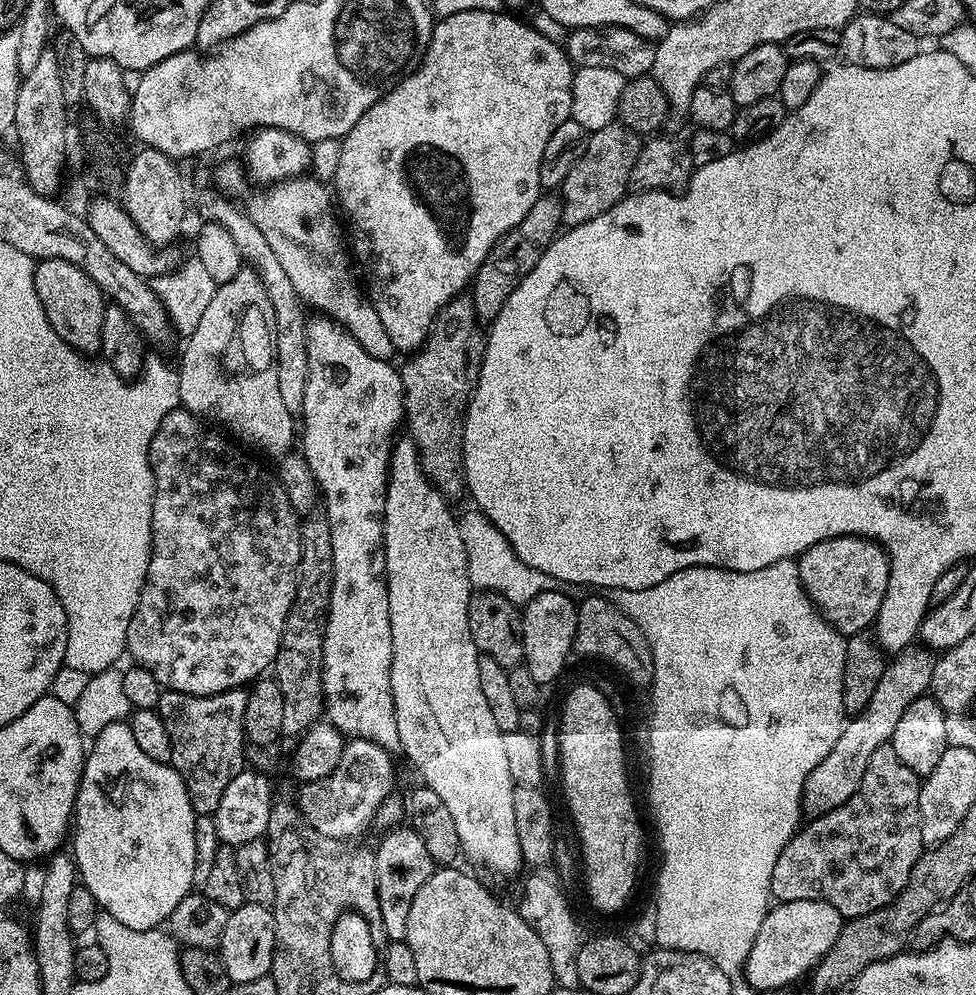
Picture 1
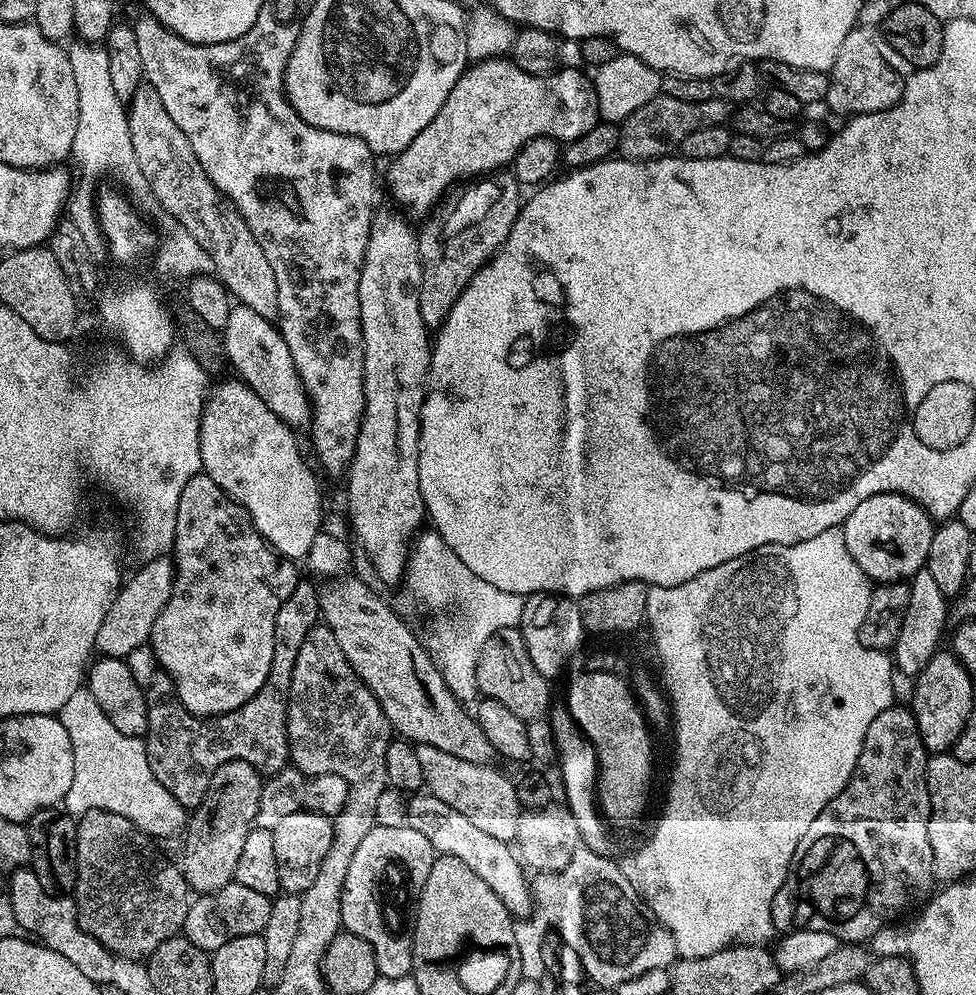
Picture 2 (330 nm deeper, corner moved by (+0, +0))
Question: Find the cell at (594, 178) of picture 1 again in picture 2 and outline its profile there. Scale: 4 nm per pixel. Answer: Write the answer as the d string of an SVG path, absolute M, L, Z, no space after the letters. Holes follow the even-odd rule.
M661 94L646 102L646 106L634 110L634 114L619 125L618 152L625 160L657 160L660 156L670 156L679 149L686 134L706 126L727 125L733 116L733 105L727 100L713 98L706 102L681 102L679 98Z

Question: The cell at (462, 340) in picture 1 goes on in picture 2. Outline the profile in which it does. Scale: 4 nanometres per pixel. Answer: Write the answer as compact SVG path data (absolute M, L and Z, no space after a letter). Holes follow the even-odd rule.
M497 170L453 187L444 199L428 213L421 223L425 224L419 225L418 239L420 241L420 265L422 266L420 309L422 310L422 322L428 329L439 329L444 319L450 314L454 302L458 302L462 290L466 290L466 286L472 281L474 273L483 264L487 264L496 255L500 246L506 242L522 207L520 192L522 192L522 185L517 182L511 171Z

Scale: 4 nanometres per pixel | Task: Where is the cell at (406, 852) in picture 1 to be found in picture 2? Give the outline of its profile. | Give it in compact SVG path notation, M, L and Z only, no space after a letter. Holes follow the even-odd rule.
M381 824L372 828L370 834L362 838L358 850L354 850L354 859L350 861L350 870L346 870L346 882L342 886L342 928L370 942L381 976L402 978L411 973L416 904L437 855L418 830Z

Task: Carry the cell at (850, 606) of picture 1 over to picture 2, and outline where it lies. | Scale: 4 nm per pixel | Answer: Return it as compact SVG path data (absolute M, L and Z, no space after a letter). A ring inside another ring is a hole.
M883 492L858 502L842 525L846 550L869 580L882 584L908 582L928 563L934 521L922 506L897 492Z

